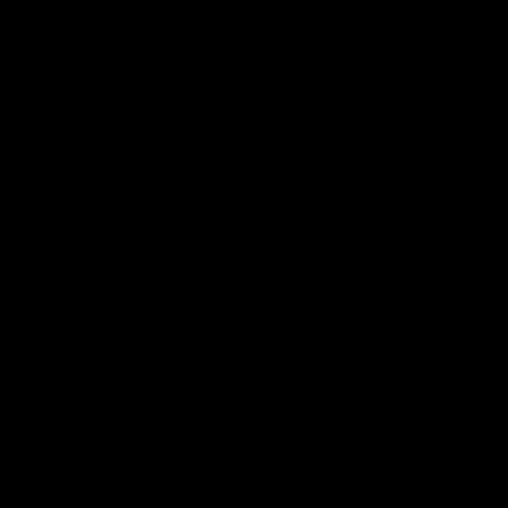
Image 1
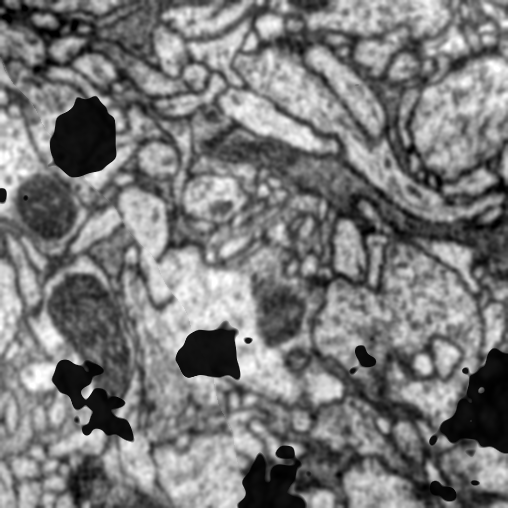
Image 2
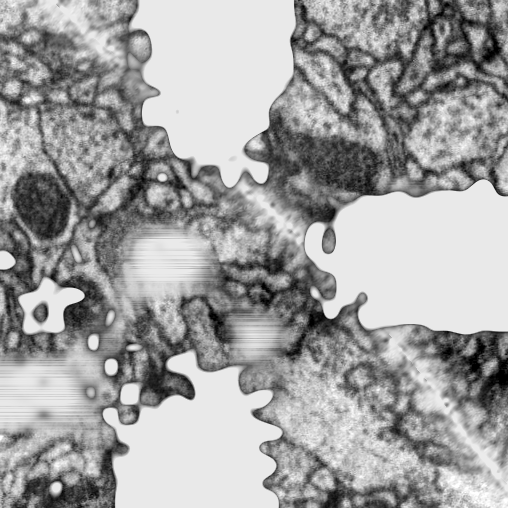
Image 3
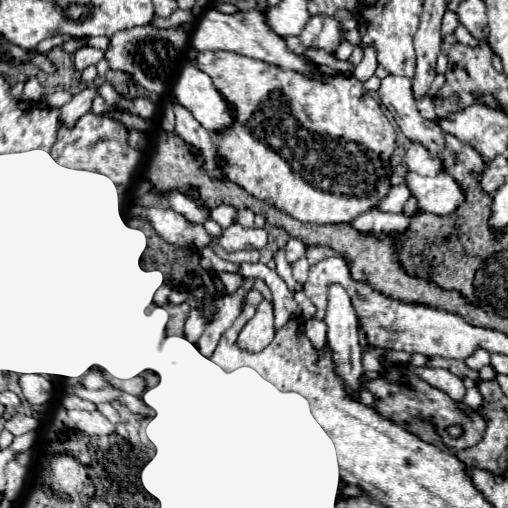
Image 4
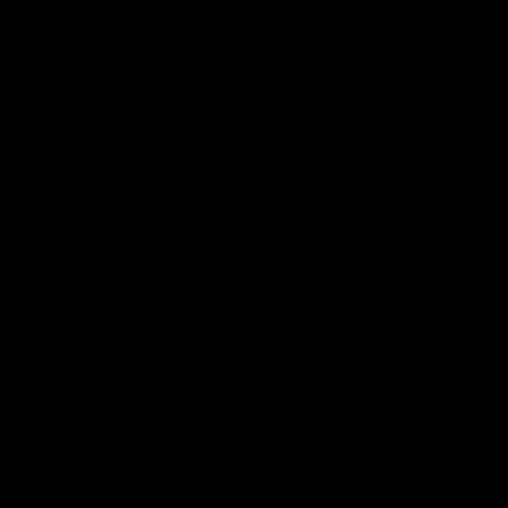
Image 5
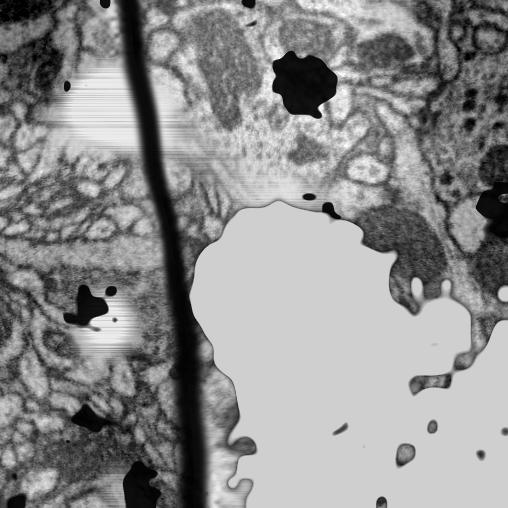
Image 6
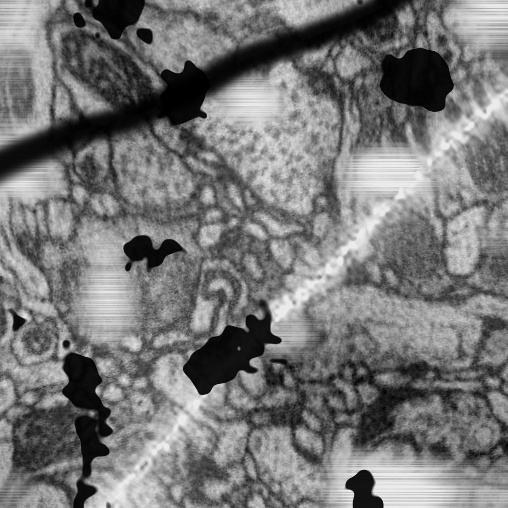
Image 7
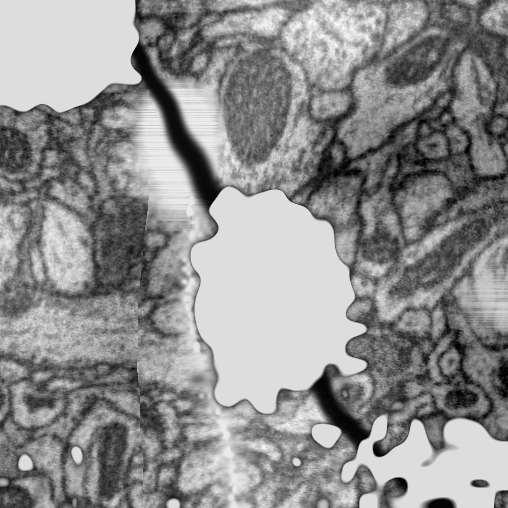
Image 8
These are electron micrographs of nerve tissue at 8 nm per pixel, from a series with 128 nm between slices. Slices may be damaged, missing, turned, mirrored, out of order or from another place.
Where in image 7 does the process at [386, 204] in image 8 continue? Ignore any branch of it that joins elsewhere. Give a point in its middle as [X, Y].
[92, 165]

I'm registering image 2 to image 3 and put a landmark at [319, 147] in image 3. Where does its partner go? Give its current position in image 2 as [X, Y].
[320, 127]

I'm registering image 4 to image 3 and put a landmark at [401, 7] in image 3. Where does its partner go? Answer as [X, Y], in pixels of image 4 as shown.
[403, 13]

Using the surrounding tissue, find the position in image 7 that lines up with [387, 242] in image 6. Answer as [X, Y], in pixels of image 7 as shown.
[404, 242]

